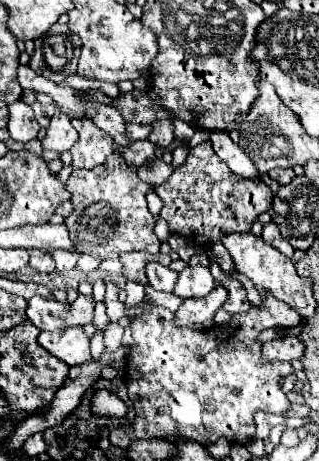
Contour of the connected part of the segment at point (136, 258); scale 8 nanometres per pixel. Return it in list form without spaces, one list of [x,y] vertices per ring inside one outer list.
[[[127,252],[121,256],[123,260],[123,266],[125,266],[125,272],[123,276],[127,280],[133,280],[133,282],[139,282],[139,284],[147,284],[147,274],[145,274],[145,266],[149,262],[159,262],[163,266],[169,266],[171,258],[165,256],[165,254],[147,254],[147,252]]]

